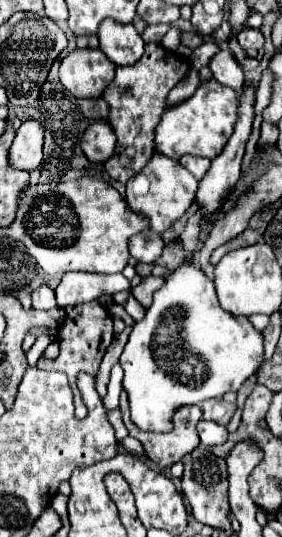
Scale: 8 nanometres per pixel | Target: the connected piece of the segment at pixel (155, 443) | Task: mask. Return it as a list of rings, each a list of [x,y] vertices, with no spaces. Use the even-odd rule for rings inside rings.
[[[121,392],[119,410],[123,414],[123,422],[133,438],[137,438],[147,452],[147,458],[161,470],[173,466],[183,456],[191,454],[199,446],[197,436],[197,422],[201,420],[203,412],[199,406],[181,406],[173,412],[173,432],[167,434],[153,434],[153,432],[141,432],[131,424],[129,420],[129,406],[127,406],[127,394]]]

